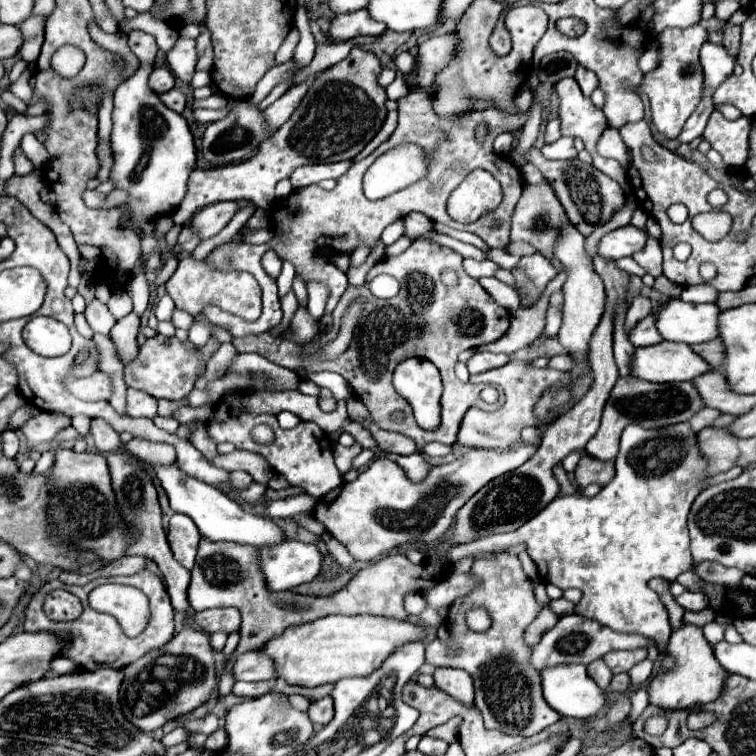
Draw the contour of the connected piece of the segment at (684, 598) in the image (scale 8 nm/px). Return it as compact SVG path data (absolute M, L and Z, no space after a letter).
M691 591L681 593L679 597L675 597L675 601L683 609L689 609L689 611L701 611L701 609L705 609L709 605L709 599L703 593L691 593Z

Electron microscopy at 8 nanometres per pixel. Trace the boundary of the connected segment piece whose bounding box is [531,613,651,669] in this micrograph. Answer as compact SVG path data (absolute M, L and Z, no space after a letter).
M563 615L557 625L547 631L543 635L543 639L533 647L533 655L531 655L531 663L537 669L543 667L555 667L561 663L581 663L581 665L589 665L591 661L603 657L609 651L617 651L617 649L637 649L637 647L647 647L647 643L651 643L651 639L641 637L641 635L629 635L629 633L617 633L605 625L599 625L593 619L587 617L579 617L579 615Z

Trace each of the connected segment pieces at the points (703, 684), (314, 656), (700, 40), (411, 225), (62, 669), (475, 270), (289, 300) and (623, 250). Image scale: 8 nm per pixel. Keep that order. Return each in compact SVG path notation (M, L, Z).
M683 625L679 631L671 633L667 653L675 659L673 669L657 673L651 677L647 691L649 691L649 703L661 709L691 709L695 705L705 705L715 701L721 691L723 683L727 681L729 671L725 671L719 661L715 659L713 647L703 637L703 631L695 625Z
M329 615L313 623L285 629L283 635L271 639L271 643L267 643L261 651L275 659L277 675L287 683L301 687L319 687L325 683L337 683L345 677L367 677L371 675L371 671L383 665L383 659L387 659L391 651L399 649L403 643L423 643L425 637L425 627L409 621L375 615Z
M701 25L687 27L687 29L667 27L667 31L661 31L657 35L661 43L661 61L655 71L645 75L639 91L645 93L651 101L651 113L653 113L655 127L669 139L679 135L679 131L683 129L683 123L689 119L689 115L695 111L695 107L701 101L703 71L699 65L699 49L707 41L707 37L709 33Z
M409 213L403 219L403 225L405 225L405 237L409 237L409 239L417 239L433 229L433 223L421 213Z
M57 657L51 665L53 665L53 671L59 673L59 675L63 675L63 673L79 673L81 671L81 667L75 667L75 663L71 659L67 659L67 657Z
M472 258L463 260L463 267L466 273L473 278L494 277L500 267L492 261L485 260L478 262Z
M287 293L287 295L281 299L281 309L283 309L283 319L281 319L281 323L279 323L277 327L273 327L273 329L269 331L271 335L281 335L281 333L289 327L291 317L293 317L295 311L297 311L297 299L295 299L293 293Z
M629 223L629 225L623 225L623 227L607 233L601 239L597 253L607 259L629 257L629 255L635 255L637 251L641 251L645 247L645 241L647 241L647 233Z

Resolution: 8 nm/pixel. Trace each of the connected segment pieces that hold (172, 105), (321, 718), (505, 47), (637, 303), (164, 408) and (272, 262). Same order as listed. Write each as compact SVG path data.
M171 89L171 91L163 93L163 95L161 95L161 101L163 101L169 109L173 109L173 111L177 111L177 113L183 113L183 109L185 109L185 95L183 95L179 89Z
M327 695L327 697L311 703L307 713L315 725L327 725L333 719L333 699Z
M519 1L514 3L512 6L507 7L503 13L501 13L499 17L499 21L497 21L497 25L495 25L495 29L493 29L493 33L491 33L491 39L489 39L489 45L491 45L491 49L501 56L507 55L512 49L511 36L504 24L505 15L509 9L515 7L519 4Z
M635 297L629 305L629 311L627 311L627 319L625 319L625 333L629 335L631 333L631 327L639 321L639 319L645 319L647 315L651 313L651 301L641 301L639 297Z
M159 399L159 415L163 417L171 417L179 407L187 405L187 399L179 399L179 401L167 401L167 399Z
M265 253L263 255L263 259L261 259L261 265L263 265L263 269L273 277L273 279L277 279L279 277L279 273L281 273L281 257L277 255L277 253Z

